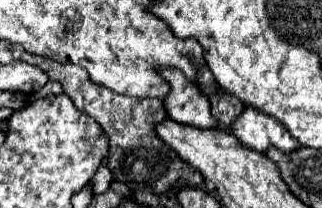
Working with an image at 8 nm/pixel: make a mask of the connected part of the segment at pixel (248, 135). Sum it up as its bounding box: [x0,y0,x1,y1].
[231,107,303,153]

